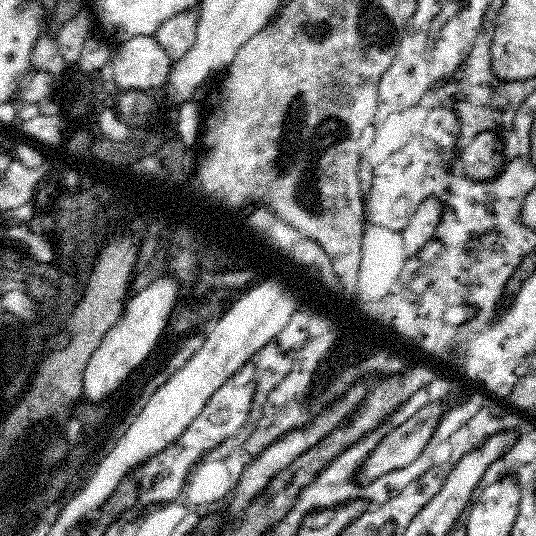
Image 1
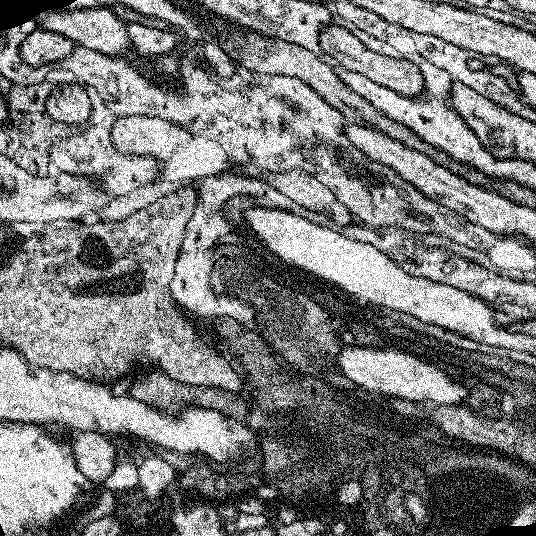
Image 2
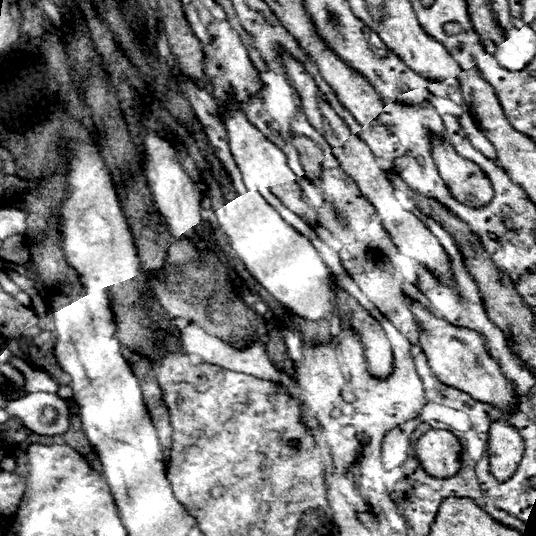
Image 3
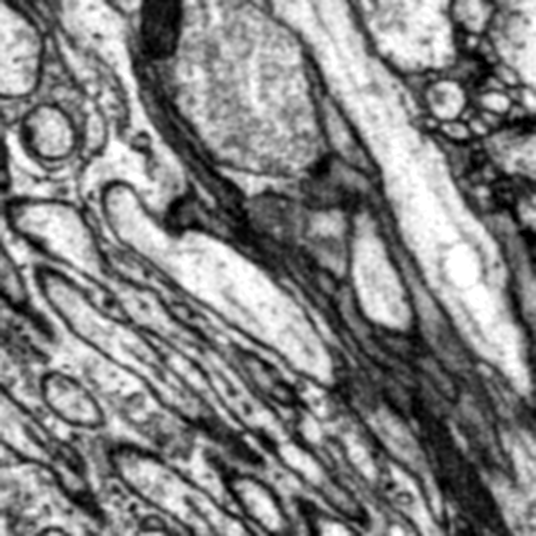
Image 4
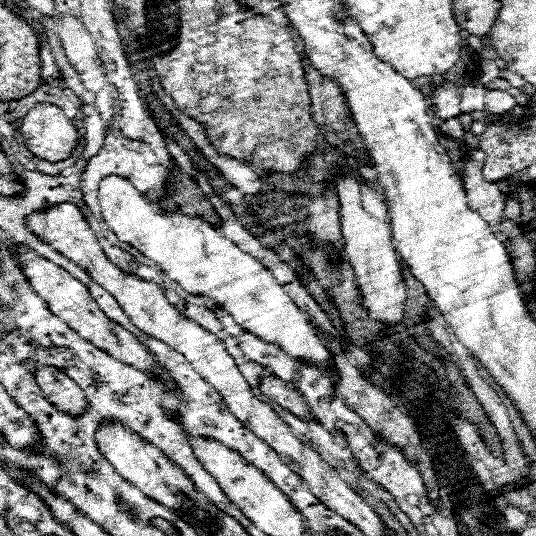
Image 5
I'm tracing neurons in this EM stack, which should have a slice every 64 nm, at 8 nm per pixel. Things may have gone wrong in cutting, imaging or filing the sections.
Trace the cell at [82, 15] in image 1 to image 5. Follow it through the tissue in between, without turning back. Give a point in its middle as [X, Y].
[476, 7]

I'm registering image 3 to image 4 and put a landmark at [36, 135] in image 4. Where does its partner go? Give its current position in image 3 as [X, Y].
[452, 454]

